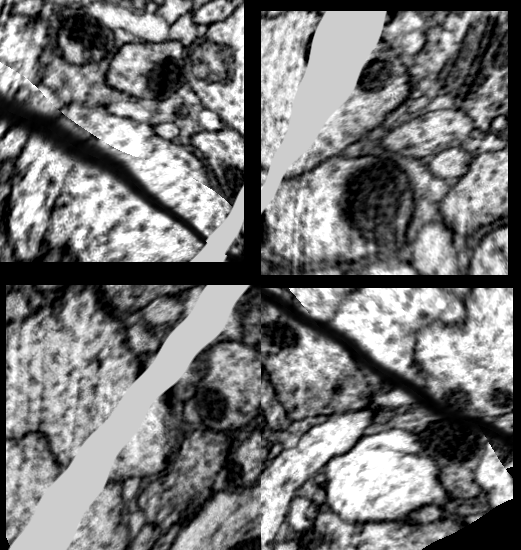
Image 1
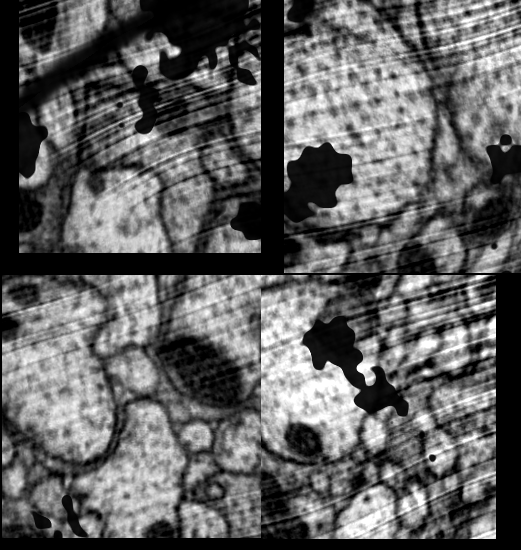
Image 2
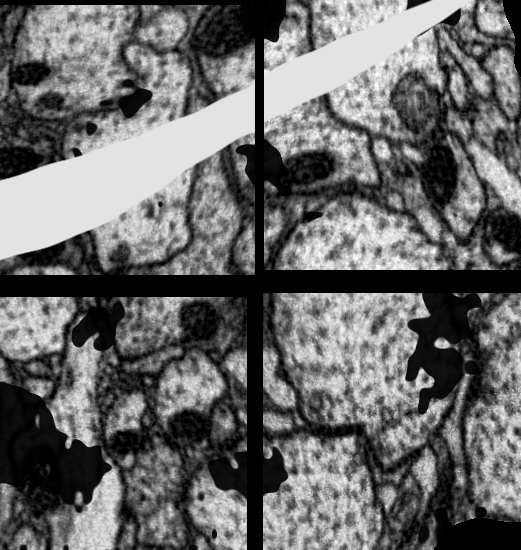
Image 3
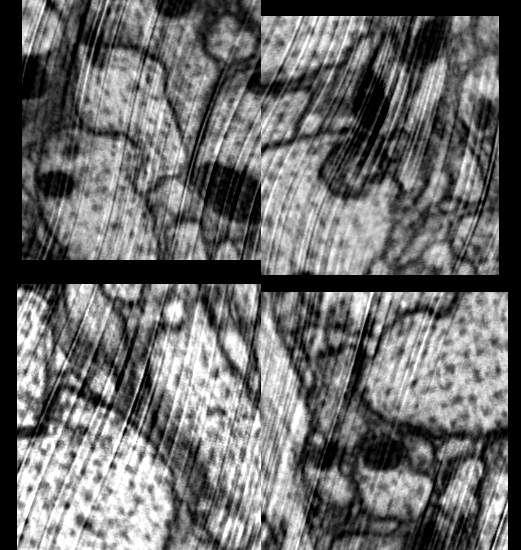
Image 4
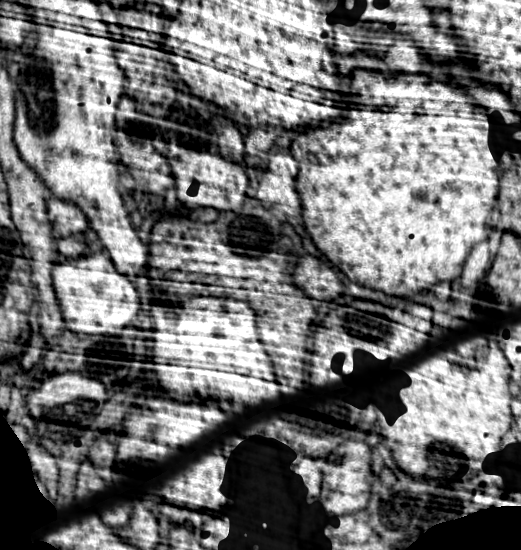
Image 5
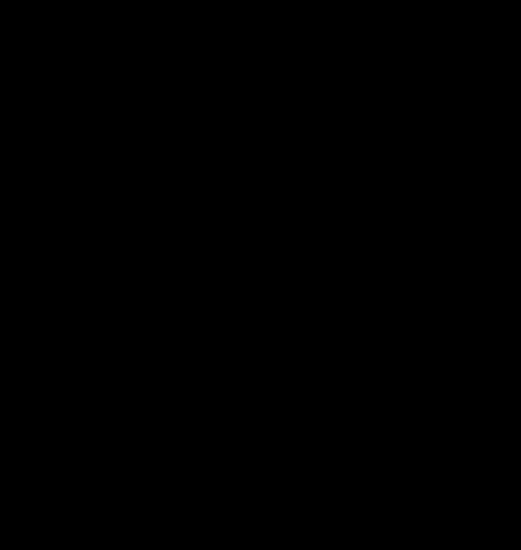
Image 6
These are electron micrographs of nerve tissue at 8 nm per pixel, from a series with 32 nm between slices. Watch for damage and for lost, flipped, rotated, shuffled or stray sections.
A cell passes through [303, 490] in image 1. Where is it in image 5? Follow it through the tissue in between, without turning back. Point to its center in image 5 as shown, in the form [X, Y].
[72, 247]

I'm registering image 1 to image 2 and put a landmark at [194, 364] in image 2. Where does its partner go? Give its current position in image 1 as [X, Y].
[371, 213]

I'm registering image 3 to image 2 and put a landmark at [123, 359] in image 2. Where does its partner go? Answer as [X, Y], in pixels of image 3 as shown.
[152, 41]

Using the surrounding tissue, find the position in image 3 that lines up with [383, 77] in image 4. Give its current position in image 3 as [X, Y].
[456, 204]

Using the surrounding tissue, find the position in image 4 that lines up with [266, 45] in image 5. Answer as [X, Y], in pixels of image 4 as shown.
[474, 356]

